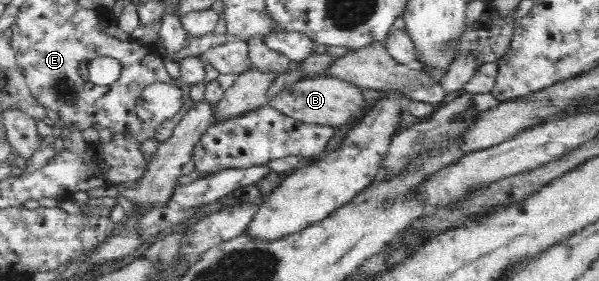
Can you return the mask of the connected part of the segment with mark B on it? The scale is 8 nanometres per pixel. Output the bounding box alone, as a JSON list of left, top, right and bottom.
[266,76,372,127]

